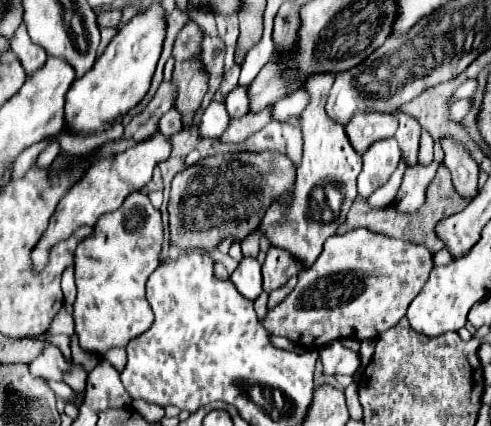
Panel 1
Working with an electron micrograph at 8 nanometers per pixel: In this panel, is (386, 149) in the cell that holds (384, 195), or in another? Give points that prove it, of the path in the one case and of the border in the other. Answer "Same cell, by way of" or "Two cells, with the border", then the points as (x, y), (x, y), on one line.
Two cells, with the border (366, 199), (377, 188), (380, 188), (389, 181), (389, 178), (397, 170), (402, 159)

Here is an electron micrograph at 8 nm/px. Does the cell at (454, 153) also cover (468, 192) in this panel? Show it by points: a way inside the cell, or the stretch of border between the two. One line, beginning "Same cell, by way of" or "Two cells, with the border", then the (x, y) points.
Same cell, by way of (474, 174)

